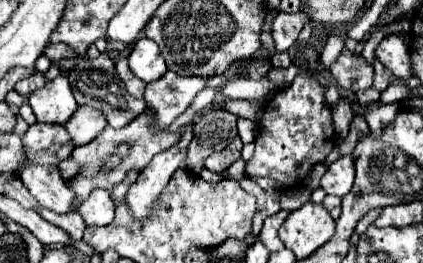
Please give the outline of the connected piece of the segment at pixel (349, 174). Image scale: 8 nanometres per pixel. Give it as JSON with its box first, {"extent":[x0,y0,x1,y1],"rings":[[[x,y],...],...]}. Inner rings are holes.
{"extent":[321,154,355,198],"rings":[[[353,154],[341,156],[337,158],[329,170],[325,172],[325,176],[321,178],[321,188],[327,194],[335,194],[339,198],[343,198],[345,194],[351,192],[353,186],[353,178],[355,178],[355,164],[353,164]]]}

